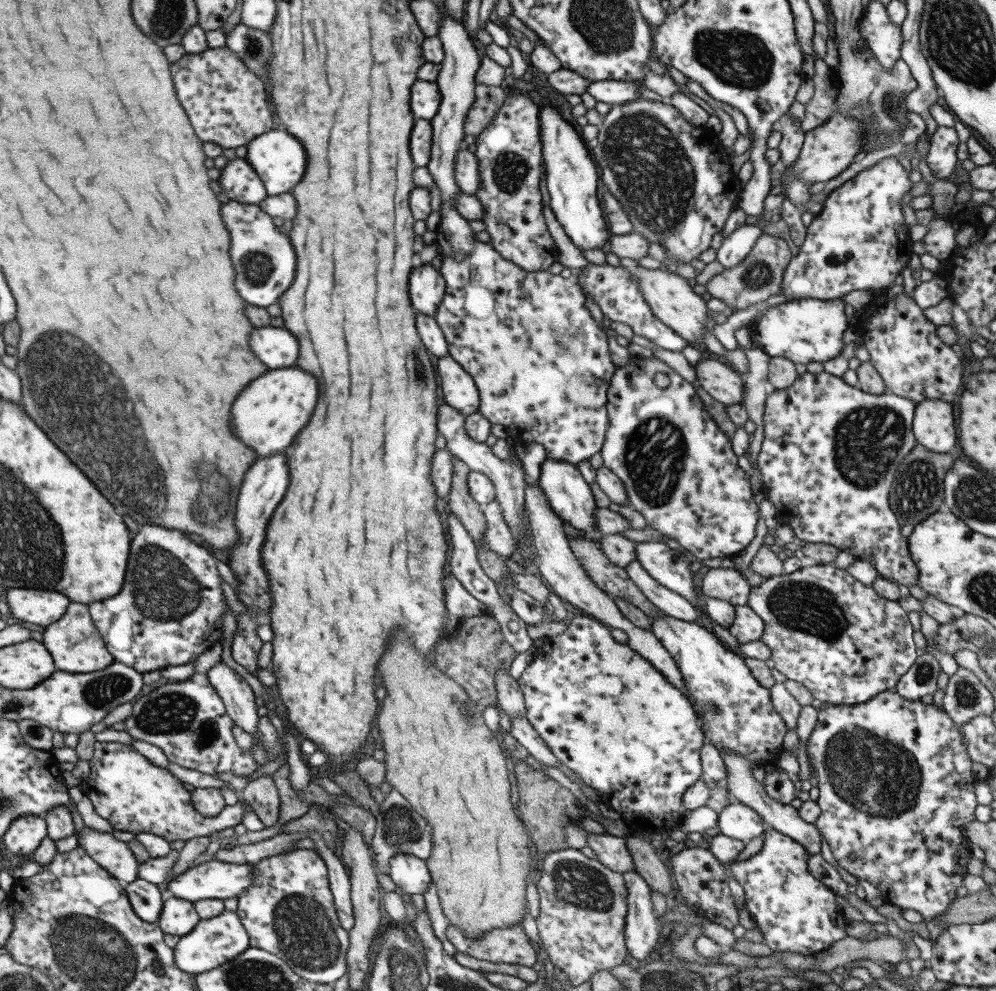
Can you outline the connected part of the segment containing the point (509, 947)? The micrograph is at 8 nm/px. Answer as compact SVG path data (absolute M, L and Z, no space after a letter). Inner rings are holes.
M448 926L444 935L453 944L456 952L463 952L477 960L529 967L536 962L536 949L529 945L520 926L495 928L475 938L465 936L459 928Z

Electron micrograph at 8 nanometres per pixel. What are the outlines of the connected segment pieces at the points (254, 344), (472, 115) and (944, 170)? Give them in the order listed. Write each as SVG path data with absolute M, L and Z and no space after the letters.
M273 323L273 328L253 328L249 334L249 350L267 368L294 367L297 346L296 338L277 323Z
M476 84L472 105L463 121L464 134L476 137L491 122L505 95L506 90L500 86Z
M938 126L930 136L929 149L925 156L927 168L937 180L948 178L953 172L957 150L957 135L953 127Z

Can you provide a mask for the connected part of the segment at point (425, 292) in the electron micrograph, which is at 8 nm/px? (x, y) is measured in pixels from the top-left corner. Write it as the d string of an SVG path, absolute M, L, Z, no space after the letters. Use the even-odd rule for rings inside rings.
M429 263L416 264L408 274L408 295L416 313L434 316L444 295L444 280Z

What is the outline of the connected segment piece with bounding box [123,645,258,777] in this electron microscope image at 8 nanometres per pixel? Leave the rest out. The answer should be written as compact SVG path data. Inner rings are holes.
M220 645L207 648L193 660L193 673L187 679L167 681L146 696L141 696L132 704L131 714L123 720L124 731L134 740L157 746L168 762L181 768L198 770L214 777L220 777L222 773L228 773L230 777L250 775L257 770L258 764L248 749L235 745L231 735L234 722L206 677L206 671L221 661L221 653Z

